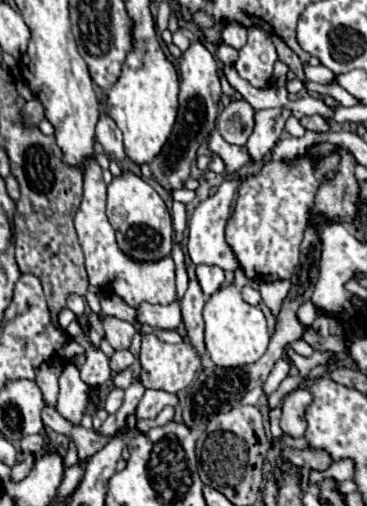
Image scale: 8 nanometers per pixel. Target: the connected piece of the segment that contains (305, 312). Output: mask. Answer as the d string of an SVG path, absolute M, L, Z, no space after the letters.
M302 304L302 306L298 308L298 312L296 312L296 318L308 328L308 326L312 326L312 322L314 322L320 314L322 314L322 312L320 312L314 304L308 304L308 306Z

